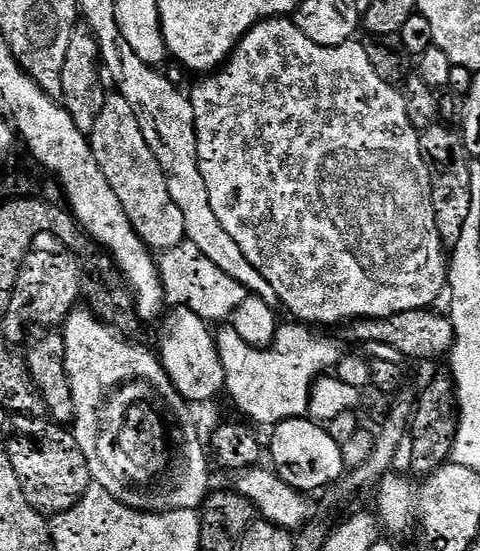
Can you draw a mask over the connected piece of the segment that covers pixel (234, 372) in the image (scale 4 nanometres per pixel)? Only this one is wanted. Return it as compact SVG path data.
M301 322L283 323L278 338L269 348L253 348L232 326L217 333L218 353L226 374L225 391L239 410L255 425L277 426L286 420L305 417L310 411L310 392L323 374L337 369L344 350L334 340L317 336Z

